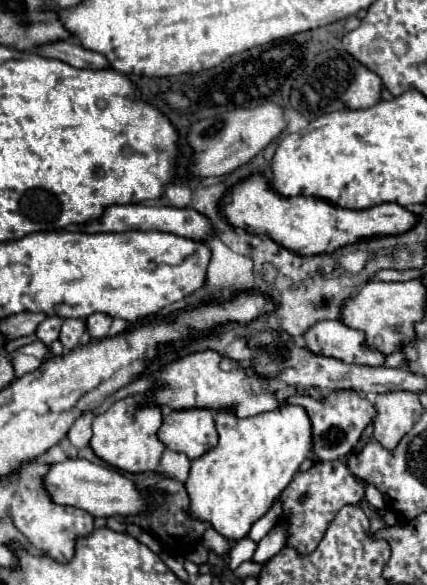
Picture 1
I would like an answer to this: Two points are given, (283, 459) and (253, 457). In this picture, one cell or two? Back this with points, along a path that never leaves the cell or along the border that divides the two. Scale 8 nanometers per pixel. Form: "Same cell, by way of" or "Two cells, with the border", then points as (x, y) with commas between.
Same cell, by way of (280, 457)

